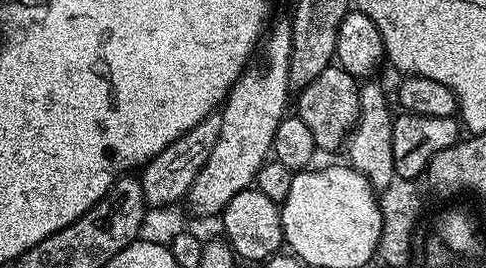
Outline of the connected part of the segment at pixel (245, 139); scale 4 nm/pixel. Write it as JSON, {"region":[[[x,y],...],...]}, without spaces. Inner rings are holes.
{"region":[[[285,24],[272,29],[273,26],[264,34],[259,52],[245,66],[225,98],[220,110],[219,140],[215,142],[211,155],[207,155],[203,171],[195,175],[195,183],[191,183],[189,188],[187,205],[201,217],[216,218],[225,210],[227,203],[239,195],[239,191],[250,188],[256,182],[259,167],[270,160],[275,131],[287,115],[288,109],[285,108],[288,105],[290,108],[291,28]]]}

